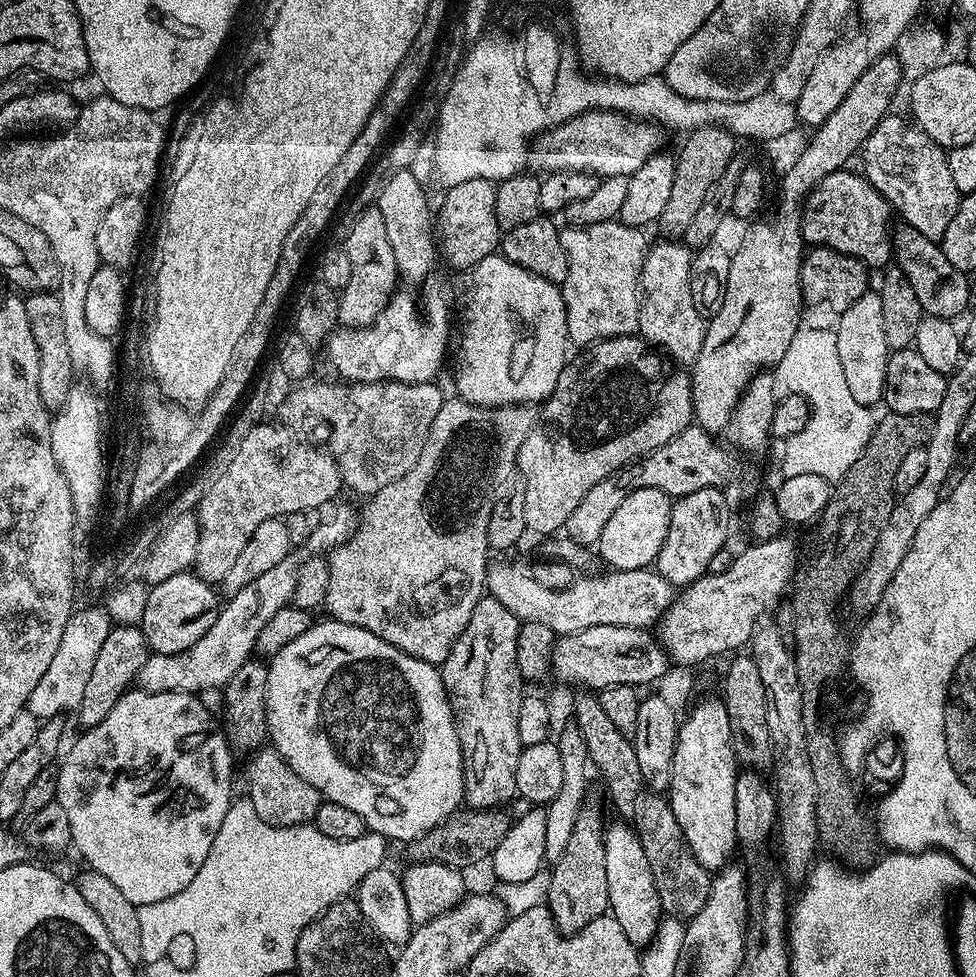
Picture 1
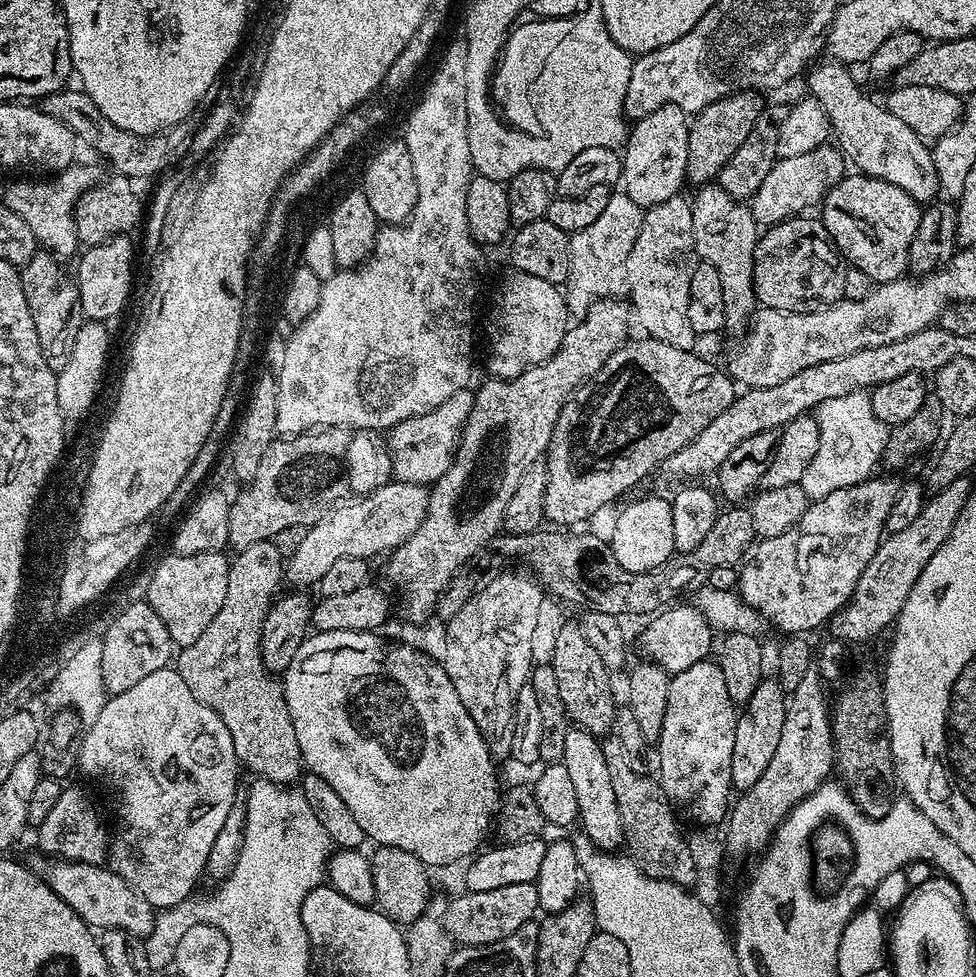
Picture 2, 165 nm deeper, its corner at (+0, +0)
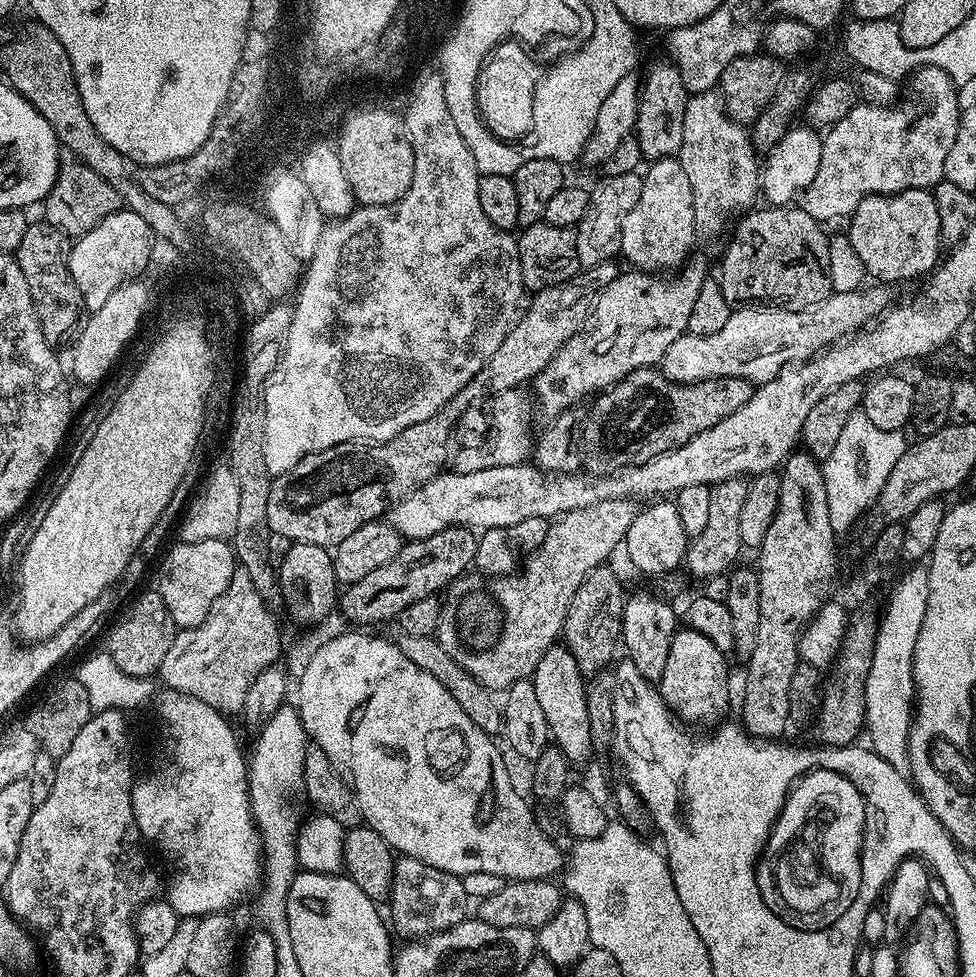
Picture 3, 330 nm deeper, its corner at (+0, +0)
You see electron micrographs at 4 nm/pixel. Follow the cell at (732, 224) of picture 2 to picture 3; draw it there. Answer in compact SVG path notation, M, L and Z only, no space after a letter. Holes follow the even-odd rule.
M719 91L689 95L678 159L682 170L686 170L690 194L694 194L694 222L701 237L718 235L728 219L730 224L733 218L749 211L761 195L762 164L759 159L756 161L757 145L748 131L745 125L728 117Z

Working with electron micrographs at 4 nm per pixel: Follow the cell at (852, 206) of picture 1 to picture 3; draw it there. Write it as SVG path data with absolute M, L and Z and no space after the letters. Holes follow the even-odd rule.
M907 188L892 196L868 196L852 211L847 224L848 241L862 258L865 273L876 279L873 281L893 286L903 280L927 277L941 259L938 206L929 189Z

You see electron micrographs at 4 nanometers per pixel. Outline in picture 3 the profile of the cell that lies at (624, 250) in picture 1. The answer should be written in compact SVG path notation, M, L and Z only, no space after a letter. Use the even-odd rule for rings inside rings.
M639 171L617 176L604 176L596 185L591 185L588 198L588 209L582 222L574 231L578 238L578 258L581 269L593 268L603 260L615 261L620 256L622 242L622 222L630 210L634 210L634 202L638 202L638 194L642 194L643 175Z

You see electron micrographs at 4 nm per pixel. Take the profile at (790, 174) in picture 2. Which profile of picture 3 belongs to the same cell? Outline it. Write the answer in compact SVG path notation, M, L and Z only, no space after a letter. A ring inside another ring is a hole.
M934 65L917 68L910 76L911 82L912 100L901 99L899 102L890 104L888 107L858 102L854 106L854 110L850 110L850 114L846 114L846 118L842 118L823 133L822 162L818 166L818 174L814 174L814 182L810 182L810 186L802 197L802 206L806 210L806 214L810 214L810 218L821 222L836 220L839 216L848 218L851 217L852 211L868 196L892 196L896 192L901 192L907 188L926 188L932 190L944 179L946 154L950 154L950 146L954 146L954 138L958 138L958 98L956 97L958 85L951 80L947 72Z

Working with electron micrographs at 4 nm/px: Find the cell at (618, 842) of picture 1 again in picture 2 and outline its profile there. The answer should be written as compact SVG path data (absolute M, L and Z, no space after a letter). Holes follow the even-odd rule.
M572 726L566 734L563 759L570 783L578 797L579 827L584 827L588 844L601 850L616 850L625 843L622 814L618 812L618 797L614 794L614 782L610 782L610 766L606 766L606 754L602 754L602 743L593 733Z

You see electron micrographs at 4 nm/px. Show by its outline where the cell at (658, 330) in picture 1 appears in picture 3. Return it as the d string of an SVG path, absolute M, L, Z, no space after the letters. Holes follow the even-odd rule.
M679 159L654 160L647 166L648 172L643 173L642 194L638 194L634 210L630 210L622 222L620 256L637 269L664 274L667 268L679 269L693 251L692 239L698 236L694 222L694 194L690 194L690 182Z

